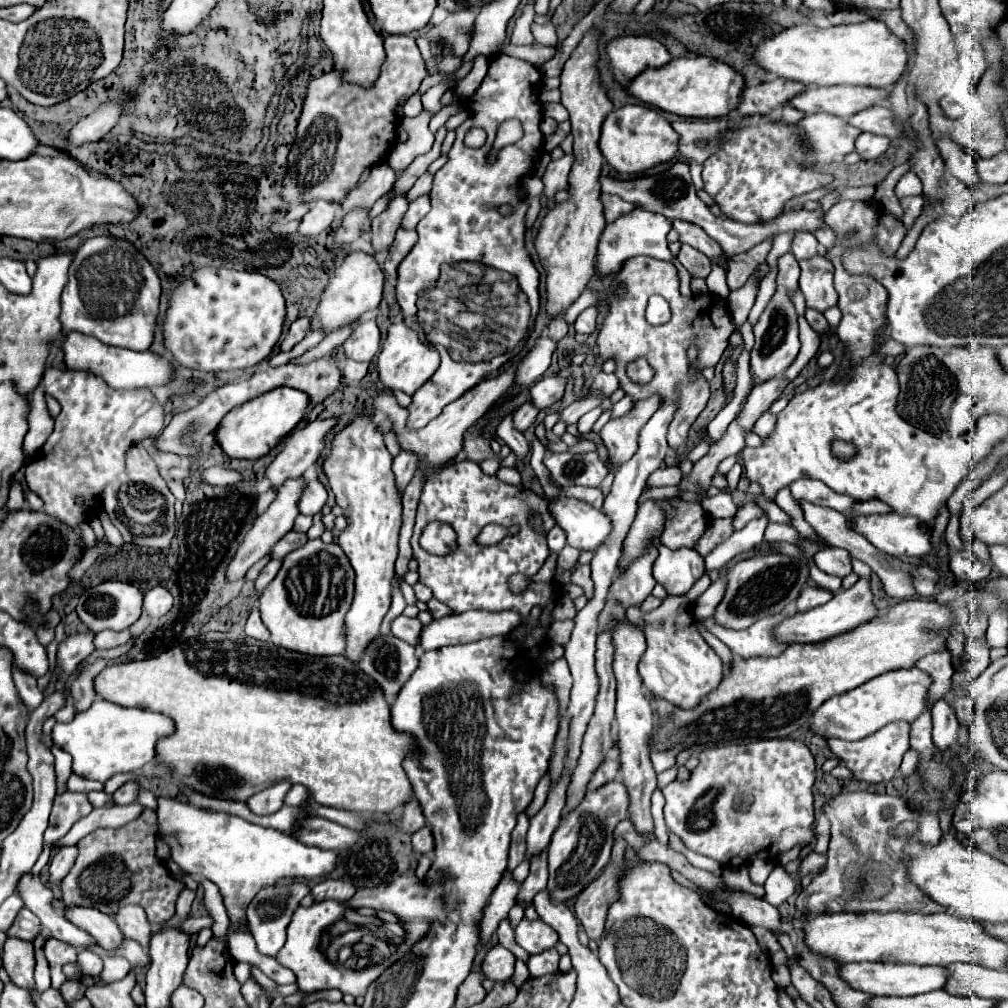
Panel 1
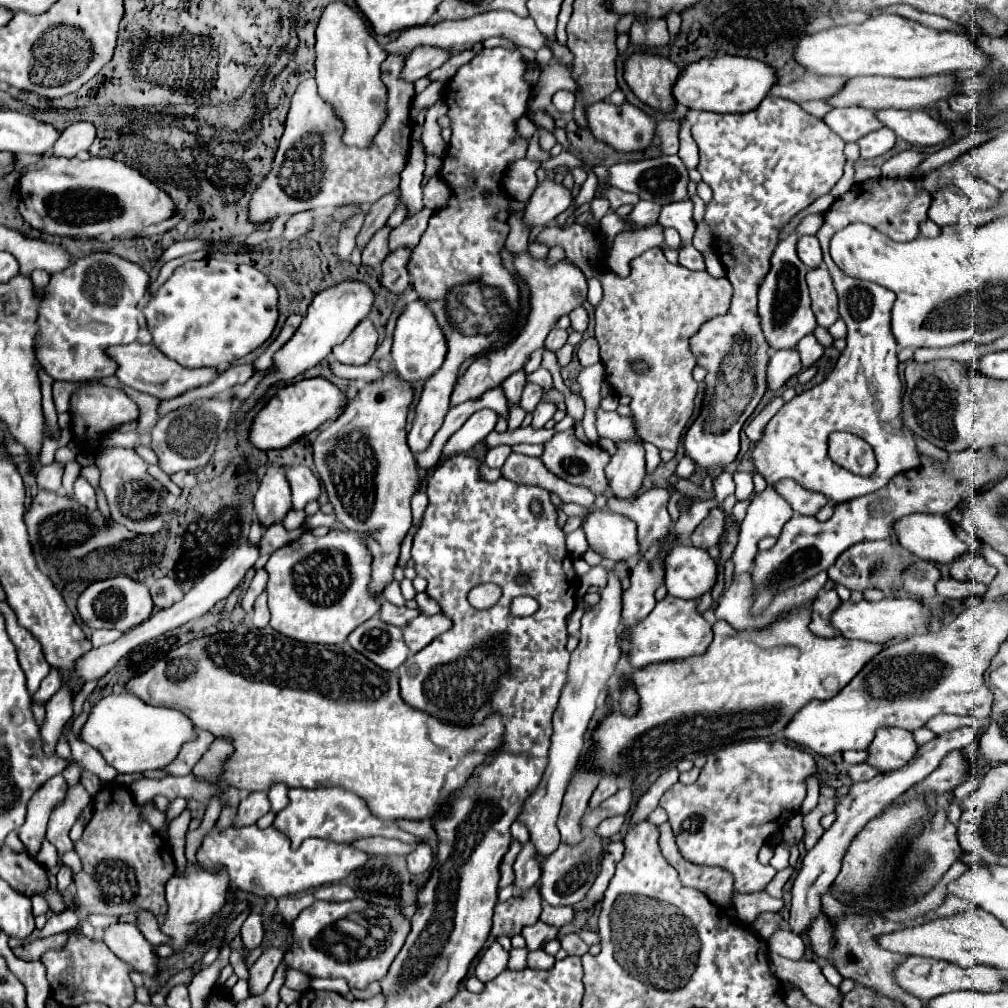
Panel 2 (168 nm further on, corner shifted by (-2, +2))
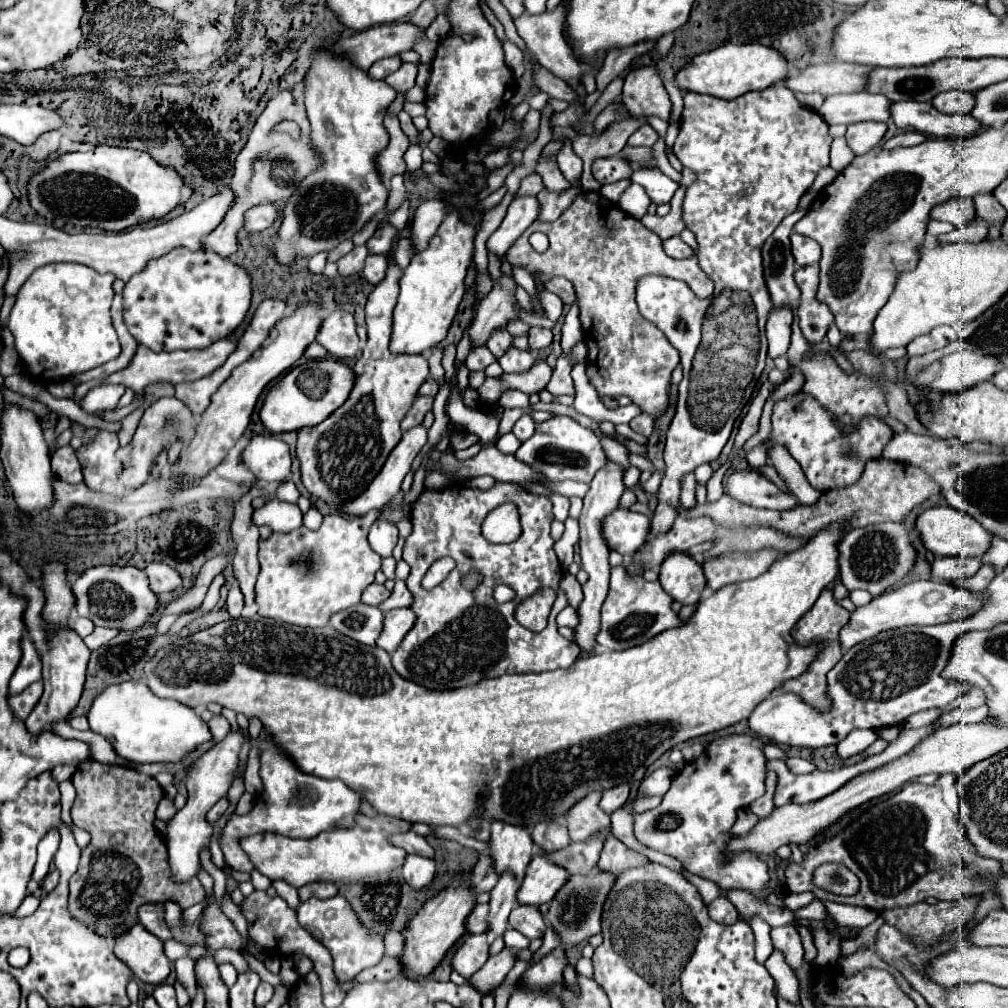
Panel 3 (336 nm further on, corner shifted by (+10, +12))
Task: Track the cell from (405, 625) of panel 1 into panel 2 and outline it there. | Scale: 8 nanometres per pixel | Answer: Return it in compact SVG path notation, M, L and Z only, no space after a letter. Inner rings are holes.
M384 600L378 616L380 616L384 622L402 628L408 620L412 620L412 618L418 616L418 610L410 610L410 608L406 608L406 606L394 606L394 604L390 604L388 600Z

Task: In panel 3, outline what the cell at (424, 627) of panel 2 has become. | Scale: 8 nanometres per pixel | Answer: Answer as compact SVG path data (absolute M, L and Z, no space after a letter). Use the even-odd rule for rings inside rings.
M398 608L398 610L386 612L384 630L378 638L378 646L382 650L386 650L388 654L392 654L398 648L398 644L402 642L402 638L410 632L414 622L416 622L416 616L410 608Z

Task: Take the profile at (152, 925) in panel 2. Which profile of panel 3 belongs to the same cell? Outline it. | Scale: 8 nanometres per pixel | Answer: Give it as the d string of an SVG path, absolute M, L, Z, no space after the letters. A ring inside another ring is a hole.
M144 904L144 906L140 906L140 910L138 910L138 922L148 932L152 932L154 936L158 936L160 940L172 938L170 930L164 924L164 910L158 904Z

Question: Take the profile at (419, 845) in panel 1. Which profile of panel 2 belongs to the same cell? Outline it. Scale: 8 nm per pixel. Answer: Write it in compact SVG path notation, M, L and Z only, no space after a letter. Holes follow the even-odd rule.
M418 842L416 844L416 850L406 858L406 862L408 862L408 870L412 872L412 874L426 874L428 870L430 870L430 866L432 866L432 860L434 860L434 856L432 856L432 848L426 844L426 842Z

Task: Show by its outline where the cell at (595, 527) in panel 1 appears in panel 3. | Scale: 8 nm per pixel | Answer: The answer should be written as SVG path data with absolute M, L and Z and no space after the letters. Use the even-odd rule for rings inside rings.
M618 508L602 522L608 548L622 556L632 556L648 538L650 518L632 510Z

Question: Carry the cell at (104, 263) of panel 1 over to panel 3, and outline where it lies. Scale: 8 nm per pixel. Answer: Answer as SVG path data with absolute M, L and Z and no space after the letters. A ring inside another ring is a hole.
M64 262L36 268L16 296L8 318L16 350L32 376L62 380L110 362L120 354L120 342L110 318L114 274L98 274L90 266Z

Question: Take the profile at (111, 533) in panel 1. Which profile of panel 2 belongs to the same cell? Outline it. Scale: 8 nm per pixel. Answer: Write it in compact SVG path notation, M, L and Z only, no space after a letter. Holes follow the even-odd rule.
M95 464L82 467L80 474L88 480L88 482L95 490L97 490L100 480L100 471L98 470L98 467Z

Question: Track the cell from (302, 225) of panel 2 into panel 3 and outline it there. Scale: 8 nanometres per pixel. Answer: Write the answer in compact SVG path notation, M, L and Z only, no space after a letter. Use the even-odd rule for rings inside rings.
M262 204L246 212L246 232L262 232L268 230L280 216L280 208L276 204Z

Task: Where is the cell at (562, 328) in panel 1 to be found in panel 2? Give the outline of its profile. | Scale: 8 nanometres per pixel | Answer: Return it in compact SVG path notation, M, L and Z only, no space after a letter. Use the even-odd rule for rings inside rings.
M552 330L552 332L548 334L544 346L546 346L546 350L556 352L556 350L560 350L560 348L566 344L566 338L568 338L568 332L566 332L566 330Z

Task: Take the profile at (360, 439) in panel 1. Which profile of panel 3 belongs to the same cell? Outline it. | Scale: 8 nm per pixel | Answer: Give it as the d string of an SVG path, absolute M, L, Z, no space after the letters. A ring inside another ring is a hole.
M390 258L386 278L374 288L366 302L368 342L354 364L354 388L348 400L324 422L298 430L296 456L300 460L302 482L306 490L332 508L352 502L368 482L382 470L388 454L400 442L400 420L412 406L418 388L428 376L428 360L422 354L392 354L388 350L392 332L392 310L398 298L398 280L402 272Z

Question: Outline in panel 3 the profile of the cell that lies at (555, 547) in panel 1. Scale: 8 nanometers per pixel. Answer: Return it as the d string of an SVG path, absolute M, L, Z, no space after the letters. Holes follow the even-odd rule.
M552 494L550 496L550 500L552 500L552 504L554 504L554 518L556 520L566 520L568 518L568 508L570 508L570 502L568 502L568 498L566 496L560 496L560 494Z

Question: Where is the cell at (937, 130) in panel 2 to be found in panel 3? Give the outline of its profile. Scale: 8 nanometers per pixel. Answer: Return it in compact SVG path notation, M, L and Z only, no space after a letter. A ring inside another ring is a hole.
M916 100L892 102L890 104L890 118L896 124L896 128L900 128L900 130L910 128L912 132L922 132L922 134L934 136L934 138L968 138L968 136L972 136L980 128L980 124L972 116L942 114L932 104L928 104L928 102L916 102Z

